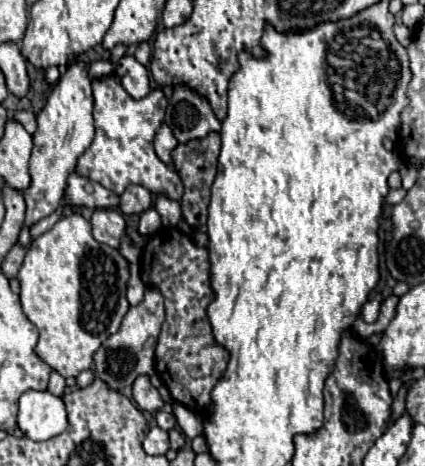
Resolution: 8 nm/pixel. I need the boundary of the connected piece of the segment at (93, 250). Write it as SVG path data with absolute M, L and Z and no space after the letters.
M70 213L62 217L50 231L42 233L32 241L24 257L24 263L18 271L20 301L24 315L40 333L36 353L62 377L78 377L80 371L92 367L94 351L108 337L108 317L110 321L122 321L122 317L130 307L126 301L128 279L130 279L128 261L120 255L118 249L98 243L92 237L90 221L84 219L80 213Z

